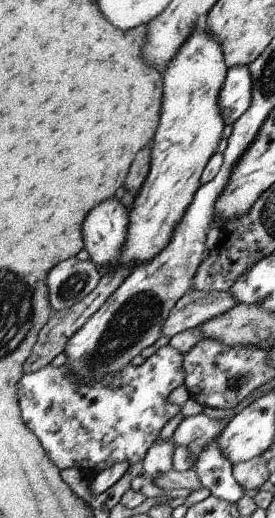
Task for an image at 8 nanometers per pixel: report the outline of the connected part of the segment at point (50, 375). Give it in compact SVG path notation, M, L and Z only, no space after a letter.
M166 344L145 358L140 365L127 364L121 371L106 375L103 379L79 386L65 365L58 368L46 365L39 371L23 374L16 383L16 398L20 406L21 416L27 429L37 437L49 461L61 469L77 468L81 471L93 468L99 473L118 461L129 461L133 469L146 454L147 448L156 440L159 431L171 419L173 414L180 412L176 404L165 401L167 395L184 383L184 371L181 365L182 353Z

